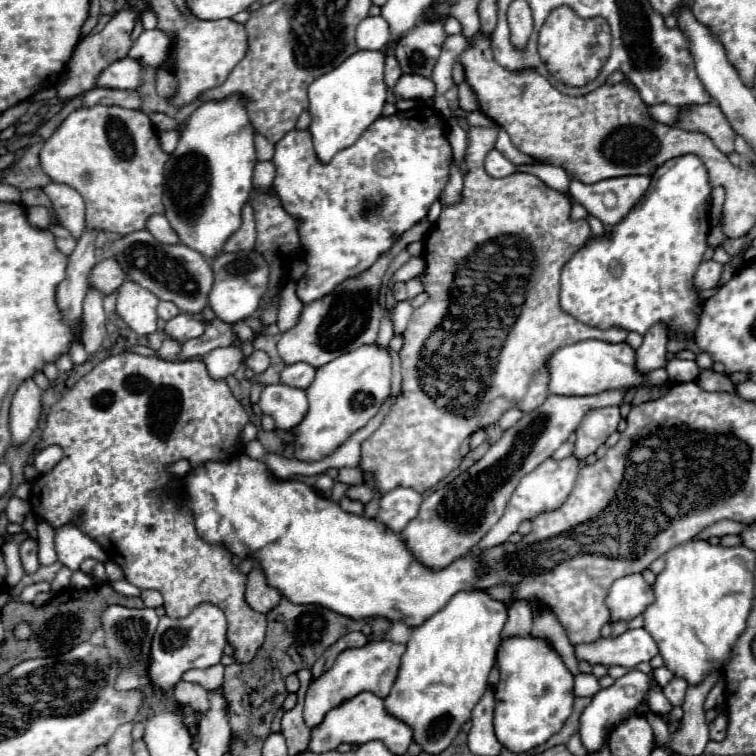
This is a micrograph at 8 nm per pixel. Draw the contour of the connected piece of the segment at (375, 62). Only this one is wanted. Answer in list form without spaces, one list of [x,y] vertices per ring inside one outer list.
[[[358,50],[346,58],[332,72],[316,78],[308,86],[310,98],[310,132],[314,138],[314,150],[322,162],[328,162],[336,152],[352,146],[360,134],[382,114],[386,102],[386,84],[384,84],[384,50]]]

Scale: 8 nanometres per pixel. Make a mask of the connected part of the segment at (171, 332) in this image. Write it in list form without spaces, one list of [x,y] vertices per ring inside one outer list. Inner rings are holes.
[[[178,314],[176,318],[168,320],[166,322],[166,328],[164,332],[172,338],[176,338],[180,344],[190,340],[190,338],[198,338],[204,334],[204,328],[206,324],[198,318],[192,318],[192,316],[186,316],[186,314]]]

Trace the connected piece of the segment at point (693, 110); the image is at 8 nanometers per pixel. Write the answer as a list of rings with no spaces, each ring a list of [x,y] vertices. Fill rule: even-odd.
[[[714,100],[704,106],[682,108],[678,112],[678,122],[674,126],[706,134],[714,142],[714,146],[718,146],[718,150],[722,150],[724,154],[730,154],[734,150],[736,132],[732,130],[730,122],[726,120],[726,116]]]

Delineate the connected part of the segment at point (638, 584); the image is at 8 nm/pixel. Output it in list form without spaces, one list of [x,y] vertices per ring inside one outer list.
[[[630,574],[618,578],[606,596],[610,622],[632,620],[640,616],[646,610],[646,606],[650,606],[652,602],[654,602],[654,592],[644,582],[642,574]]]

